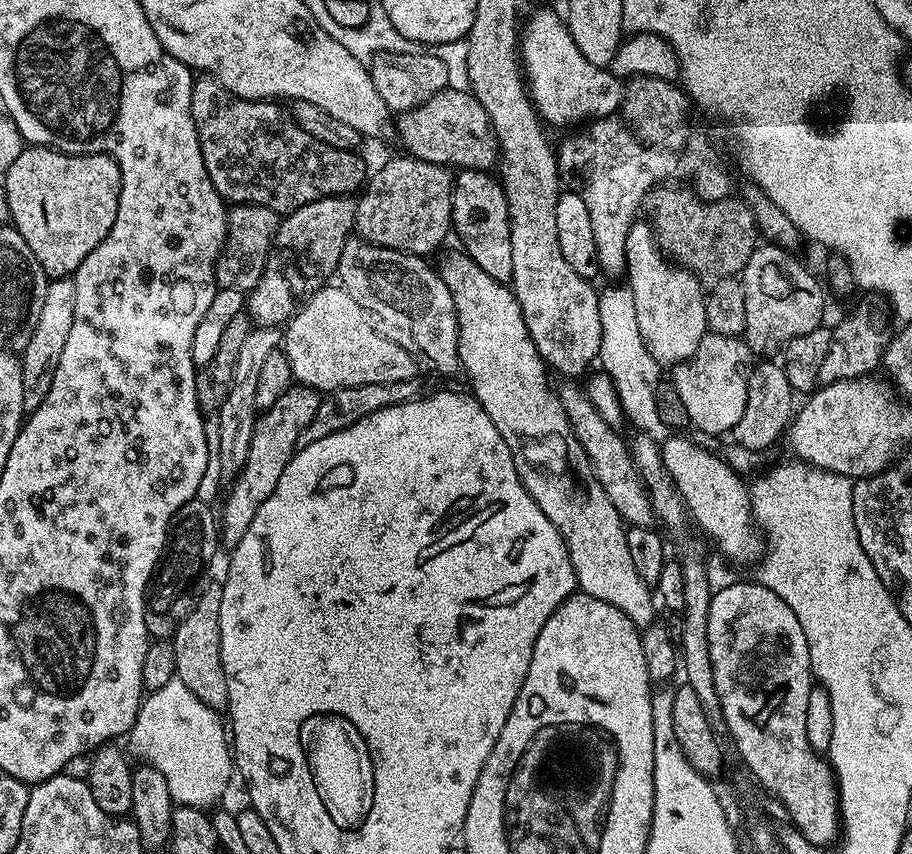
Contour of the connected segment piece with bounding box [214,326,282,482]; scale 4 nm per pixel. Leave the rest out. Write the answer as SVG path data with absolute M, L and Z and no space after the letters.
M253 327L250 334L238 349L238 362L234 362L234 378L230 386L230 394L226 394L226 402L222 402L220 411L215 417L219 431L218 450L214 453L215 459L220 459L220 476L225 482L236 479L242 470L246 458L250 454L250 438L254 438L254 426L258 409L254 402L254 394L258 391L258 378L262 375L262 366L269 354L278 351L282 344L280 328Z

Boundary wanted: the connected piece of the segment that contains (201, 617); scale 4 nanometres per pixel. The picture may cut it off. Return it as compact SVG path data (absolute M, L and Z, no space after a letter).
M216 582L202 588L199 589L190 614L182 618L178 630L170 637L174 646L176 679L181 680L194 693L194 698L206 702L206 706L210 706L215 712L223 713L228 706L226 674L222 666L222 630L220 629L224 585Z

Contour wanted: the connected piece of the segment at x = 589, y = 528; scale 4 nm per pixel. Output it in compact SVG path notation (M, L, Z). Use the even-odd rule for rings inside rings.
M463 250L446 253L440 264L438 263L438 271L454 298L456 321L460 323L458 358L463 375L472 379L471 395L475 396L482 410L490 414L490 422L498 426L498 434L502 434L506 446L510 446L516 460L516 473L520 476L524 489L528 491L530 498L534 498L534 502L538 502L538 510L542 510L542 514L546 514L546 518L550 518L550 522L554 522L554 526L562 534L574 566L579 591L585 596L616 606L630 618L633 625L645 629L656 618L653 591L640 580L637 567L634 566L626 541L628 528L624 517L620 515L614 502L610 502L606 490L602 490L602 482L598 482L586 458L586 450L582 450L578 438L574 438L574 430L566 418L566 410L554 391L554 384L552 388L548 381L550 368L538 354L526 330L518 298L508 284L490 278L490 274L486 274L486 270L482 270L482 266L478 266L478 262L474 262Z

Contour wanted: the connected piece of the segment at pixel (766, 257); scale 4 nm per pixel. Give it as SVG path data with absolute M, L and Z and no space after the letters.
M761 243L750 254L742 273L742 283L746 294L746 326L743 340L753 353L779 353L784 345L790 343L798 334L810 334L810 330L821 327L824 316L824 292L826 288L820 284L795 260L793 253L787 248L779 248L776 244Z

